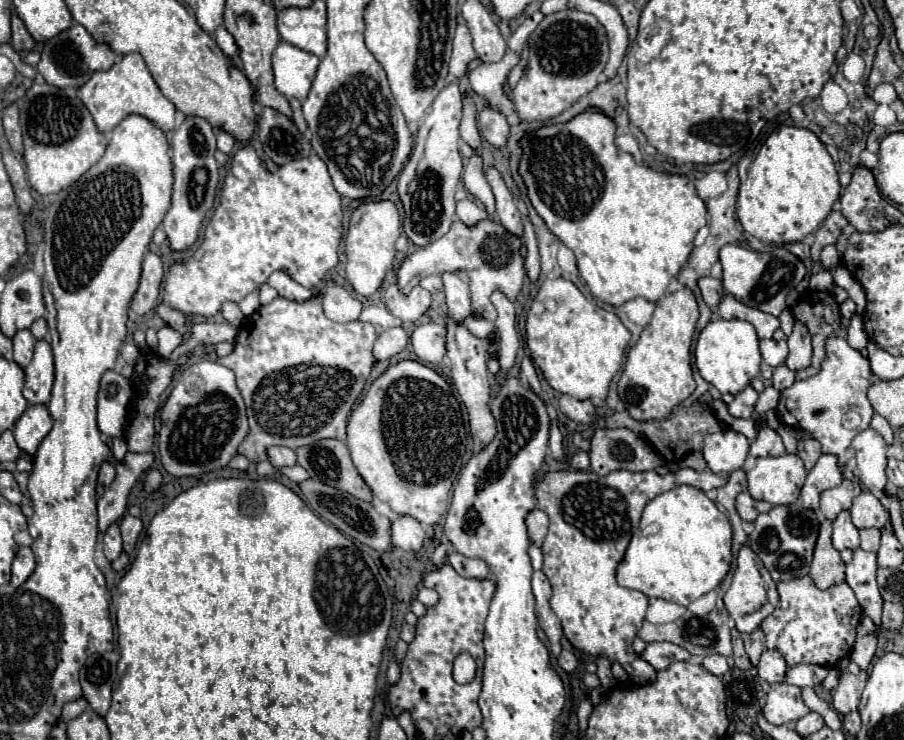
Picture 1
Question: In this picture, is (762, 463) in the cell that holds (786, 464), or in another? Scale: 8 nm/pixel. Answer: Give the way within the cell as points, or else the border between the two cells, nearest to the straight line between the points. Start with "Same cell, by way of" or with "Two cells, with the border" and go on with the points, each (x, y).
Same cell, by way of (774, 463)

